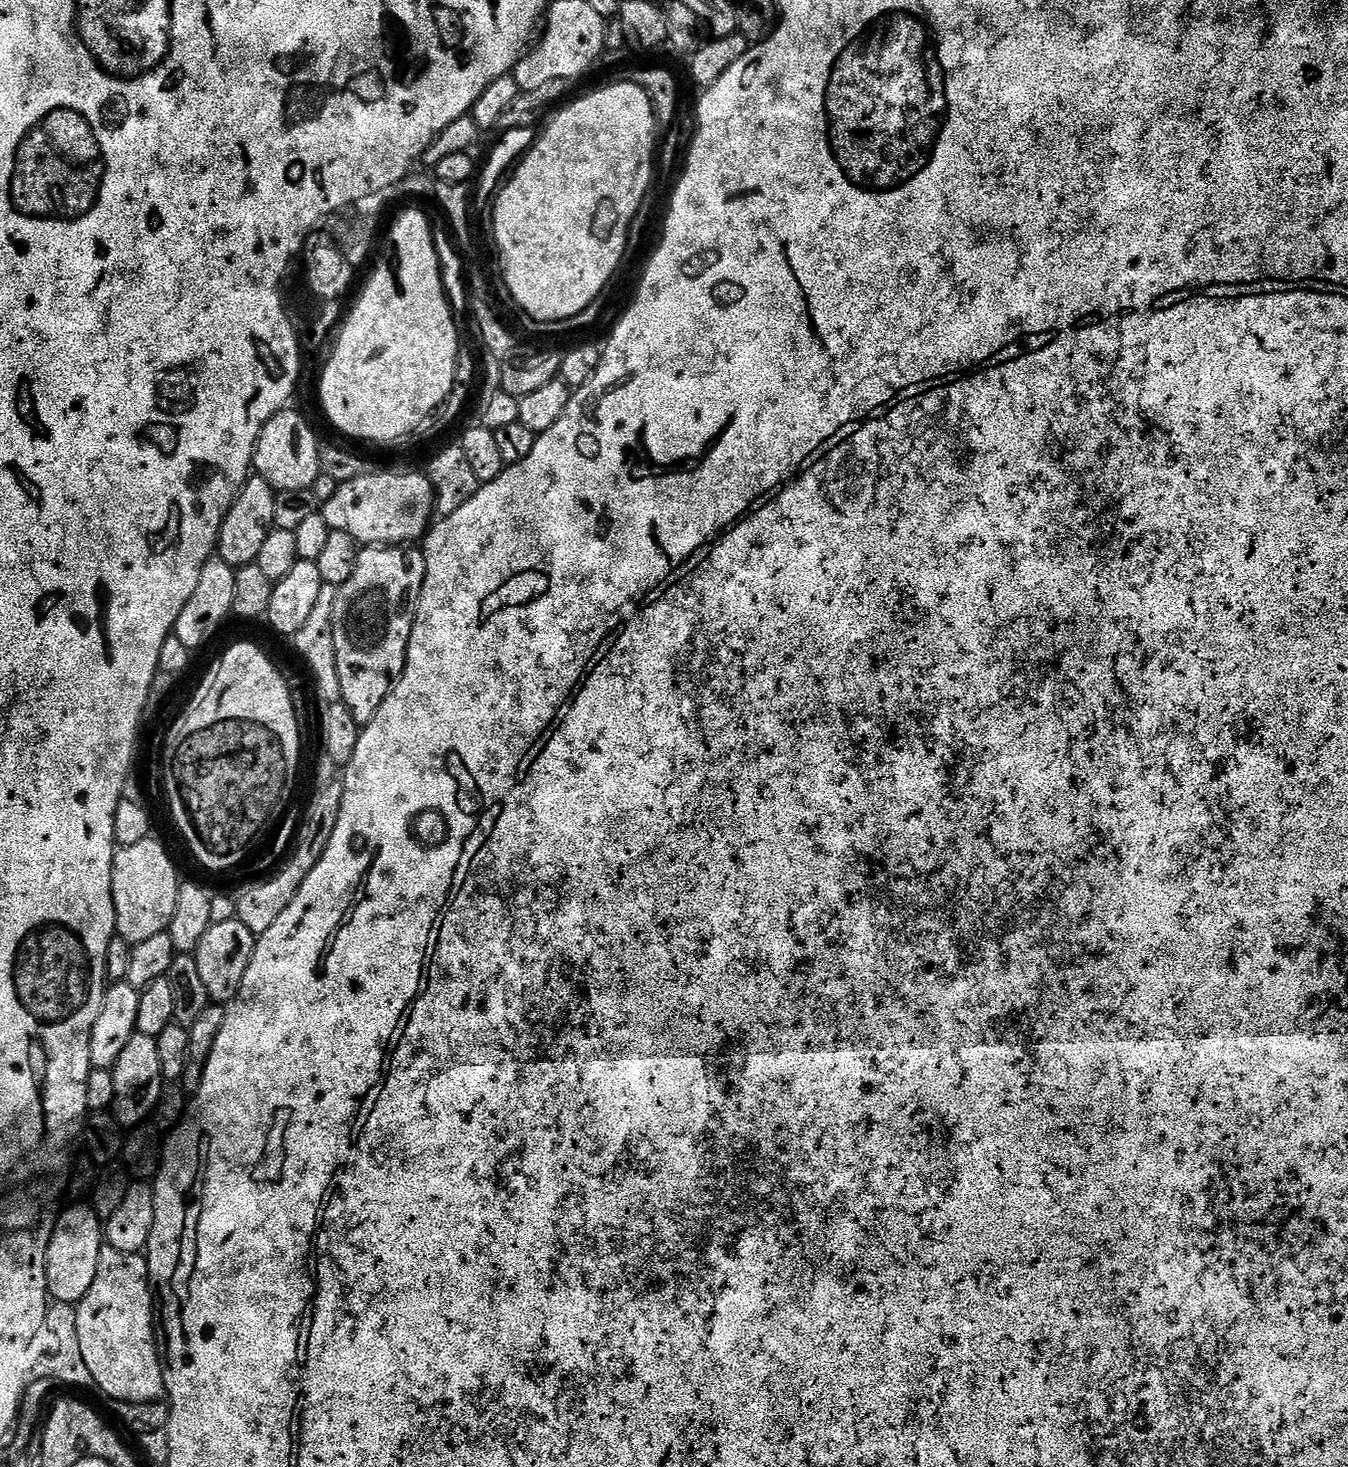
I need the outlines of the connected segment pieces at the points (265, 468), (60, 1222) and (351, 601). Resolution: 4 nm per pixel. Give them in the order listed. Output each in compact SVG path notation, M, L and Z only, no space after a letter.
M285 410L274 414L260 431L256 452L252 456L255 475L260 476L277 492L306 492L315 480L321 479L321 441L316 441L316 432L296 412Z
M72 1206L56 1217L56 1227L48 1243L46 1278L48 1294L55 1303L77 1305L90 1290L94 1274L98 1274L98 1254L105 1243L102 1221L91 1207Z
M364 546L357 551L354 574L339 585L334 598L334 646L338 658L340 699L361 726L371 722L374 714L392 693L392 685L400 679L406 666L408 643L416 621L416 607L422 594L426 562L416 546Z

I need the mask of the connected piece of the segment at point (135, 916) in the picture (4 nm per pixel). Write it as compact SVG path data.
M149 838L138 846L117 847L112 863L112 897L116 915L116 935L131 946L146 942L153 934L168 931L174 918L174 906L178 902L178 890L182 877L176 873L172 856L156 841Z

